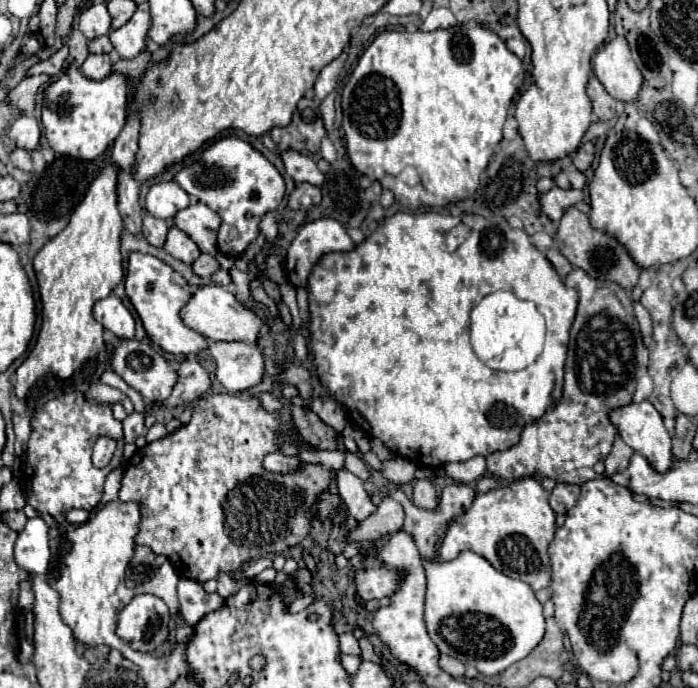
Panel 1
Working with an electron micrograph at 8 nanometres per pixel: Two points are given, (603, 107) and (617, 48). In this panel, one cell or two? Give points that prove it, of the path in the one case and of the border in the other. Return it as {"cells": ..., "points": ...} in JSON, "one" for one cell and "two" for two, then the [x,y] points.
{"cells":"two","points":[[593,74],[598,78],[598,81],[602,83],[604,89],[617,102]]}

